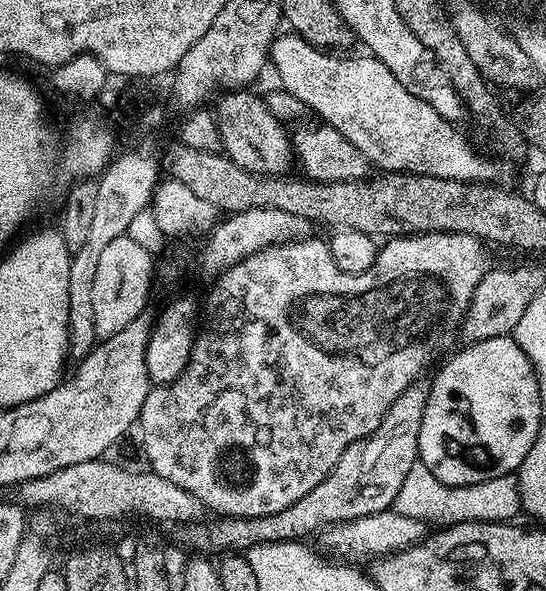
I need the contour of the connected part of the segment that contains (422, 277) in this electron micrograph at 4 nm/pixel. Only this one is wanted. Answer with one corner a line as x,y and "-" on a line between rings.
420,232
413,236
396,236
387,239
379,247
376,262
371,268
363,272
345,272
340,270
340,266
336,266
336,262
332,258
329,243
325,239
314,239
307,238
305,240
293,240
287,244
273,244
270,248
265,248
248,258
244,258
236,266
232,266
222,273
221,276
217,277
213,281
214,289
211,290
210,297
206,300
206,321
203,324
201,321
200,327
197,329
194,345
184,370
170,384
159,384
151,387
150,393
144,401
143,409
140,410
136,432
142,435
142,452
146,455
147,462
150,463
147,464
149,471
155,472
160,478
168,478
168,482
176,482
176,486
181,486
183,490
188,490
188,494
192,494
198,499
203,509
210,511
211,508
214,511
211,513
219,514
221,517
276,514
280,510
292,506
292,502
297,502
299,498
304,498
304,494
308,494
308,490
312,490
312,486
320,486
320,482
324,482
324,478
332,470
332,466
336,466
336,462
340,462
340,454
344,454
344,450
348,450
348,446
352,446
352,442
372,434
372,430
376,430
376,426
380,426
384,414
388,414
388,408
392,406
392,402
396,402
396,398
400,398
400,394
404,394
404,390
408,390
408,386
419,379
425,373
422,371
441,354
442,347
446,344
446,335
449,332
457,333
461,329
462,319
465,318
468,306
472,302
472,294
476,294
476,286
480,286
480,282
485,278
488,271
488,263
486,264
487,245
479,240
477,236
469,236
463,232

